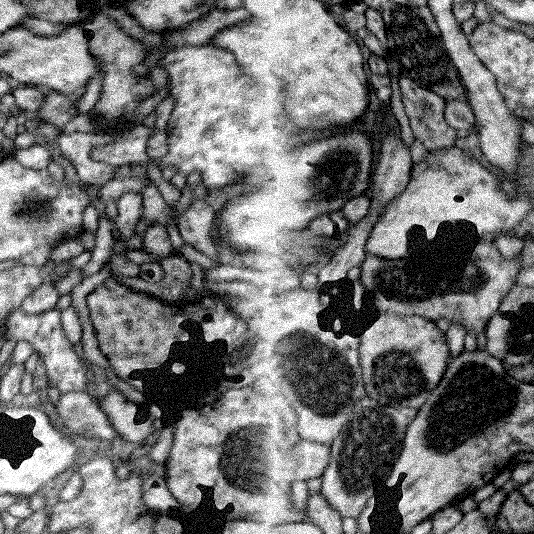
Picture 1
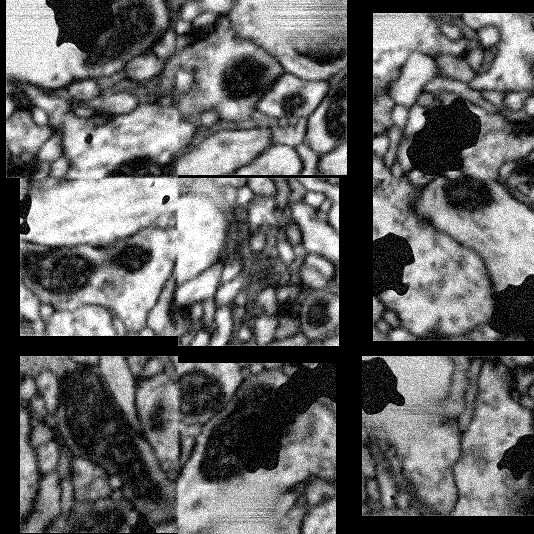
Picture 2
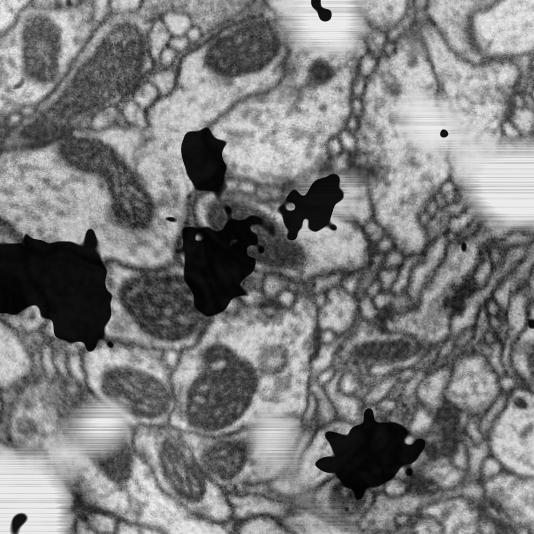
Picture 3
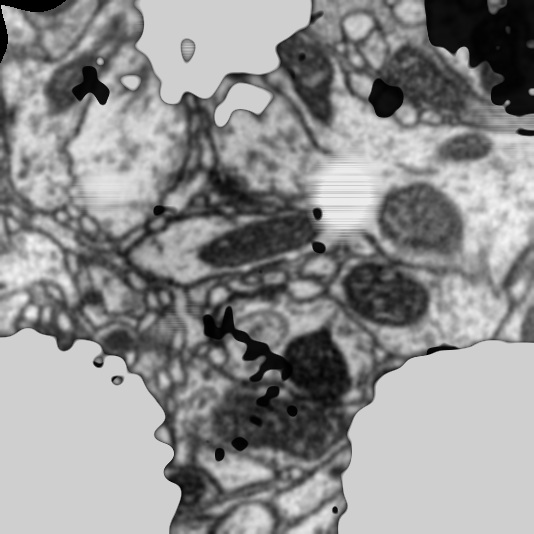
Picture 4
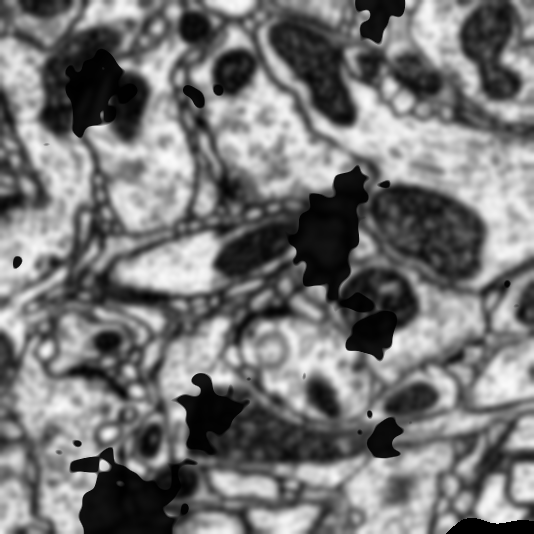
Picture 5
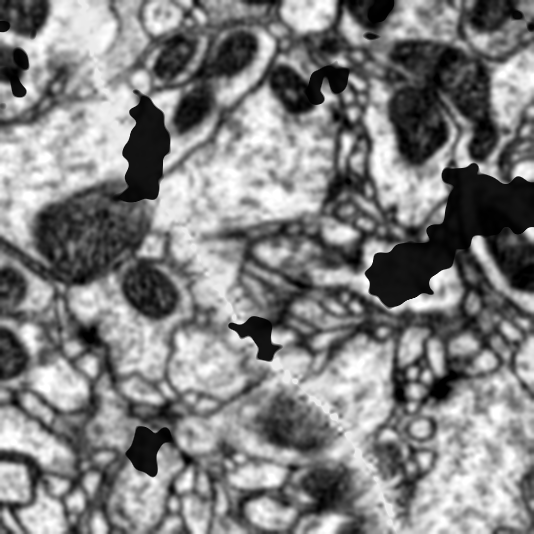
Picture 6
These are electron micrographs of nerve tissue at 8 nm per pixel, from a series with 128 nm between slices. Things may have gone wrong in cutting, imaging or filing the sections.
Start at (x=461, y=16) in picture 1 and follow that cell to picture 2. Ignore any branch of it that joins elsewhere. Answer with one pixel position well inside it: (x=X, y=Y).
(x=136, y=363)

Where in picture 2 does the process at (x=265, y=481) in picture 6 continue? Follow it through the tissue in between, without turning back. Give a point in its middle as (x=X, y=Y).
(x=319, y=237)

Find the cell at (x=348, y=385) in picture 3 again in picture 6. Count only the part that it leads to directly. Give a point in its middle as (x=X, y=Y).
(x=490, y=426)

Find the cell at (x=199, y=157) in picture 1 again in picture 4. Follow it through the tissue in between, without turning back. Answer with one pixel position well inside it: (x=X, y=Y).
(x=263, y=142)

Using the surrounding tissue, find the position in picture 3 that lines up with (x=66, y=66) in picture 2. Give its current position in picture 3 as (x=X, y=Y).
(x=290, y=245)

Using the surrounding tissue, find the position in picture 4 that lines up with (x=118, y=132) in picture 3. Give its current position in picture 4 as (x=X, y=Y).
(x=418, y=136)

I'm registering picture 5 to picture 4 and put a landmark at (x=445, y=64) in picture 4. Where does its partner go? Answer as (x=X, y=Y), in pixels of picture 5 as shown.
(x=438, y=61)

